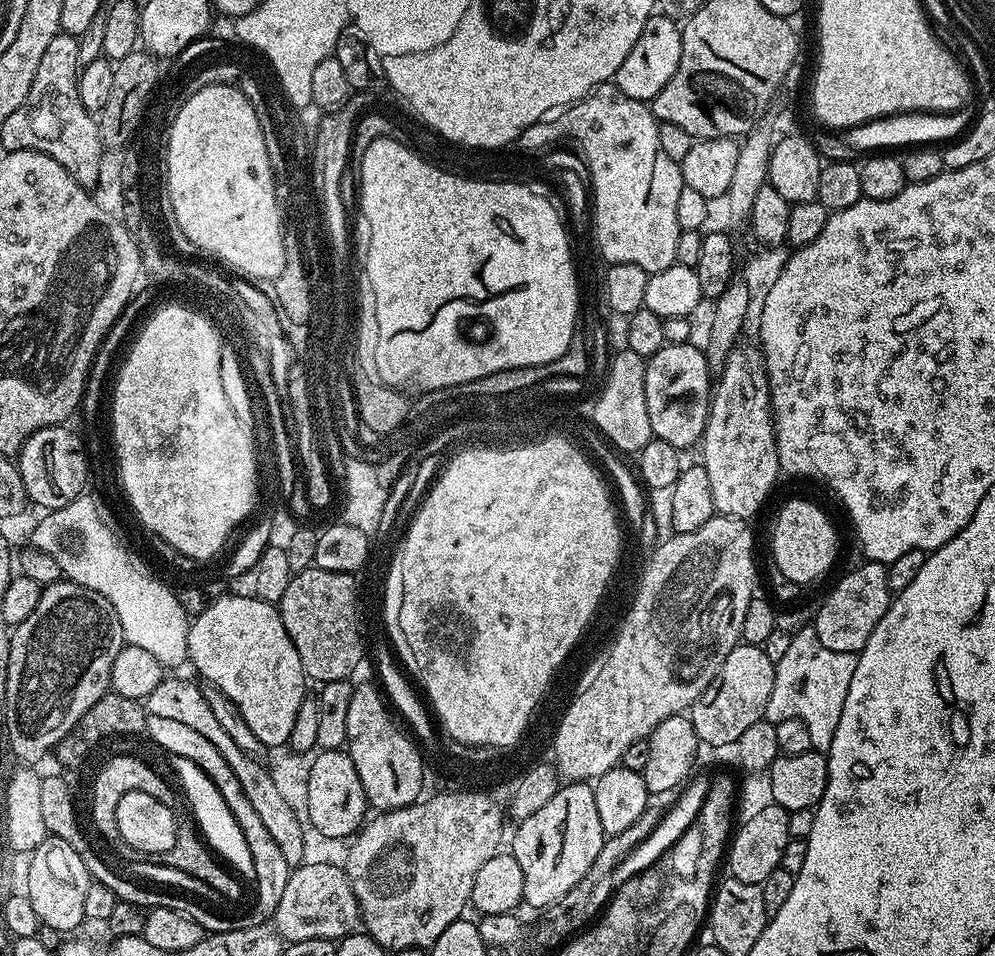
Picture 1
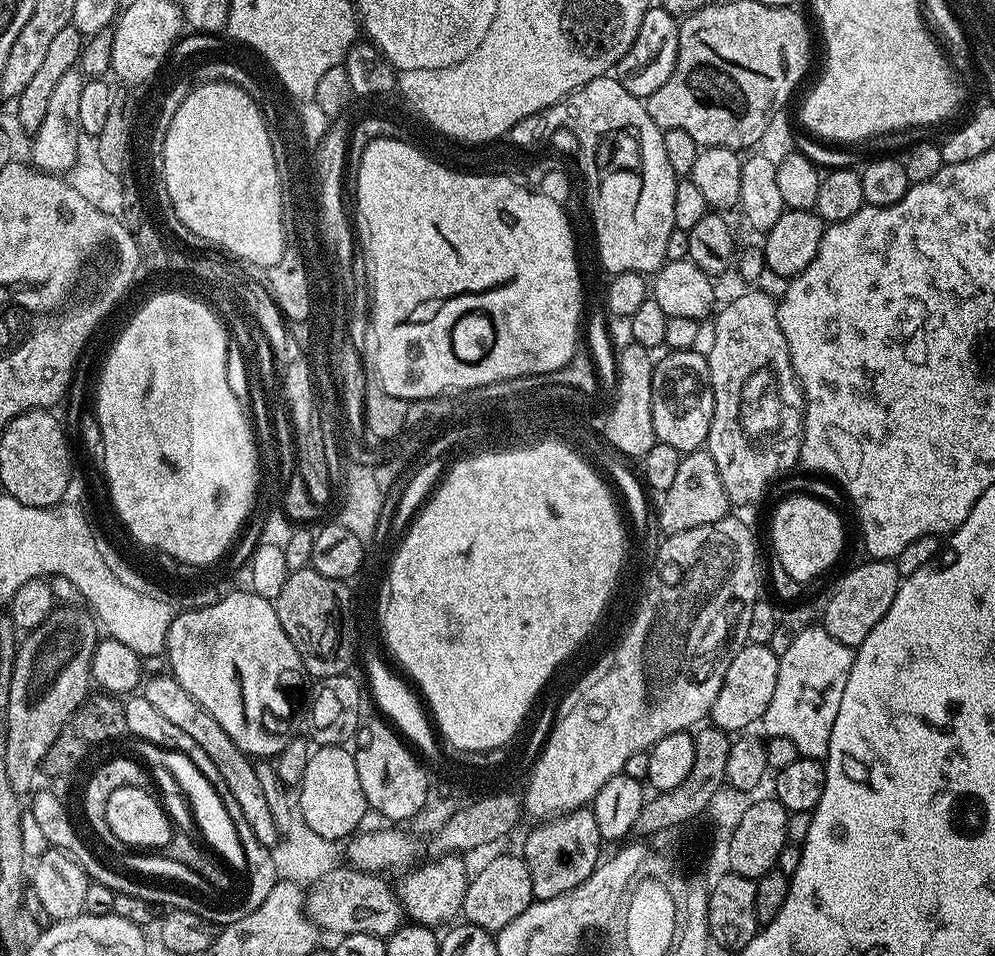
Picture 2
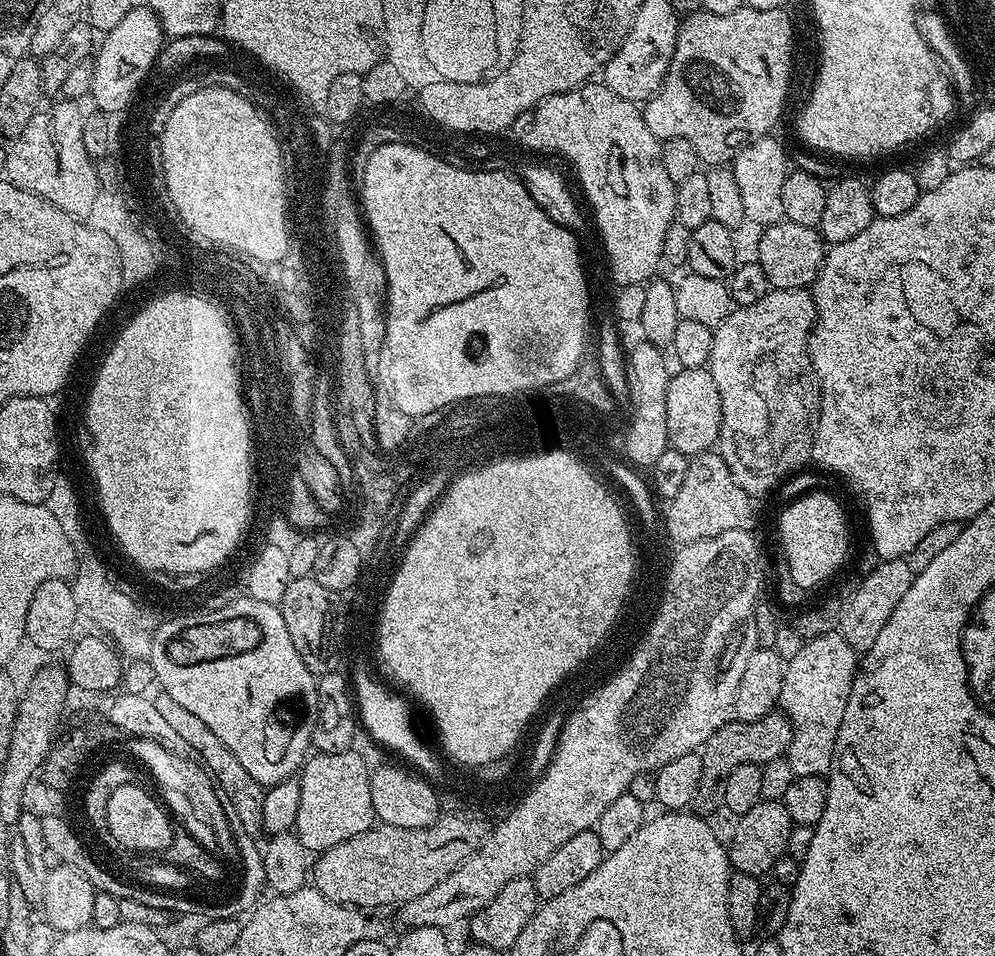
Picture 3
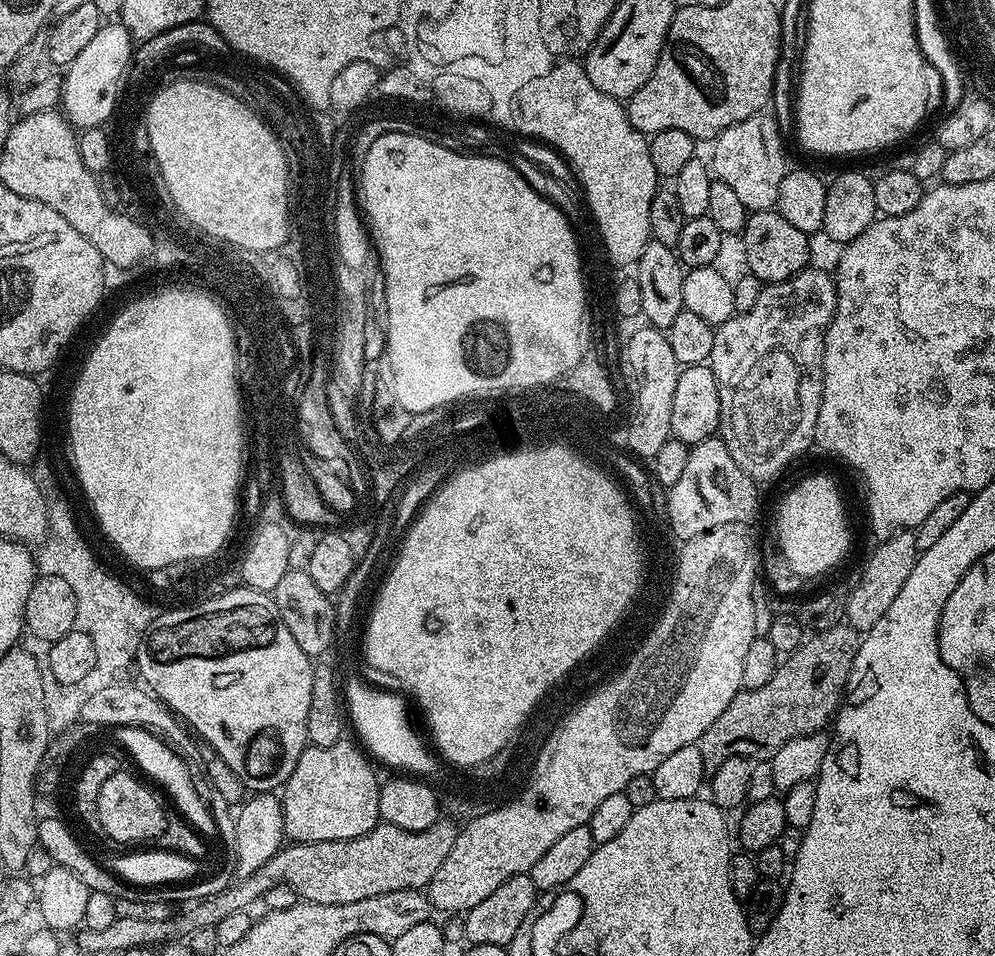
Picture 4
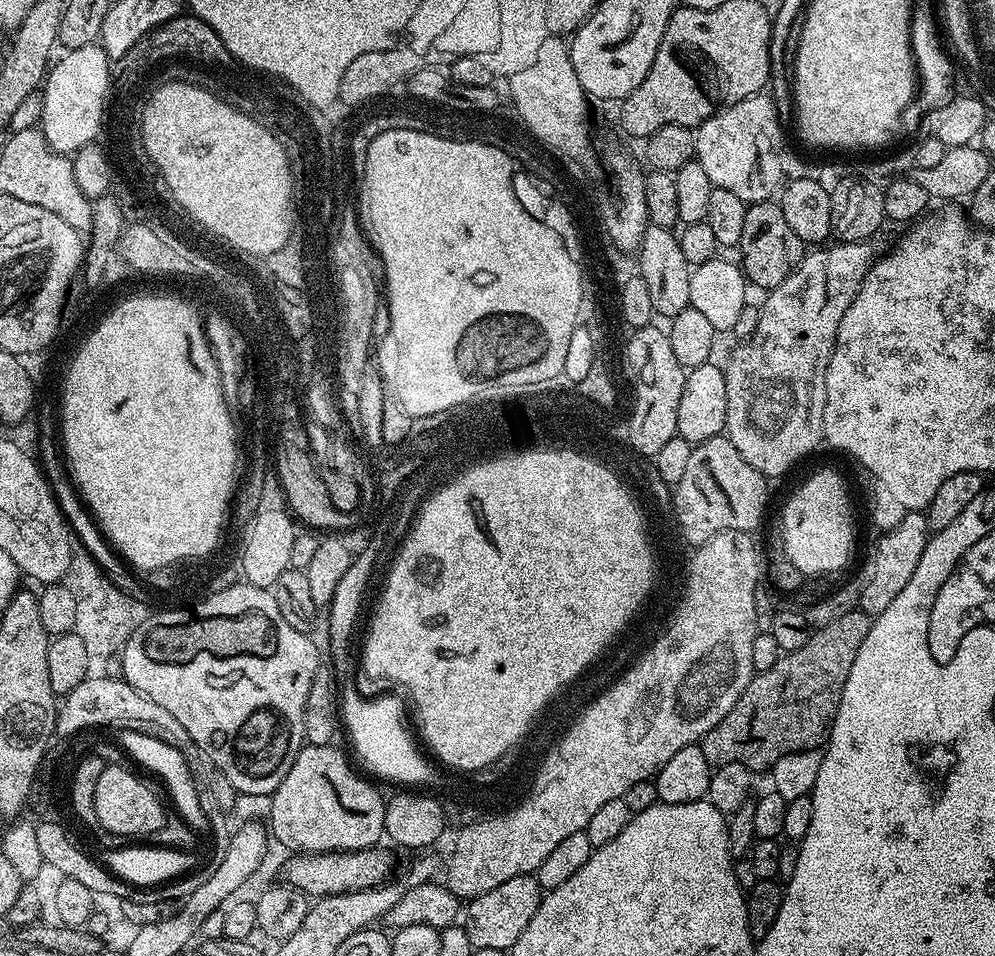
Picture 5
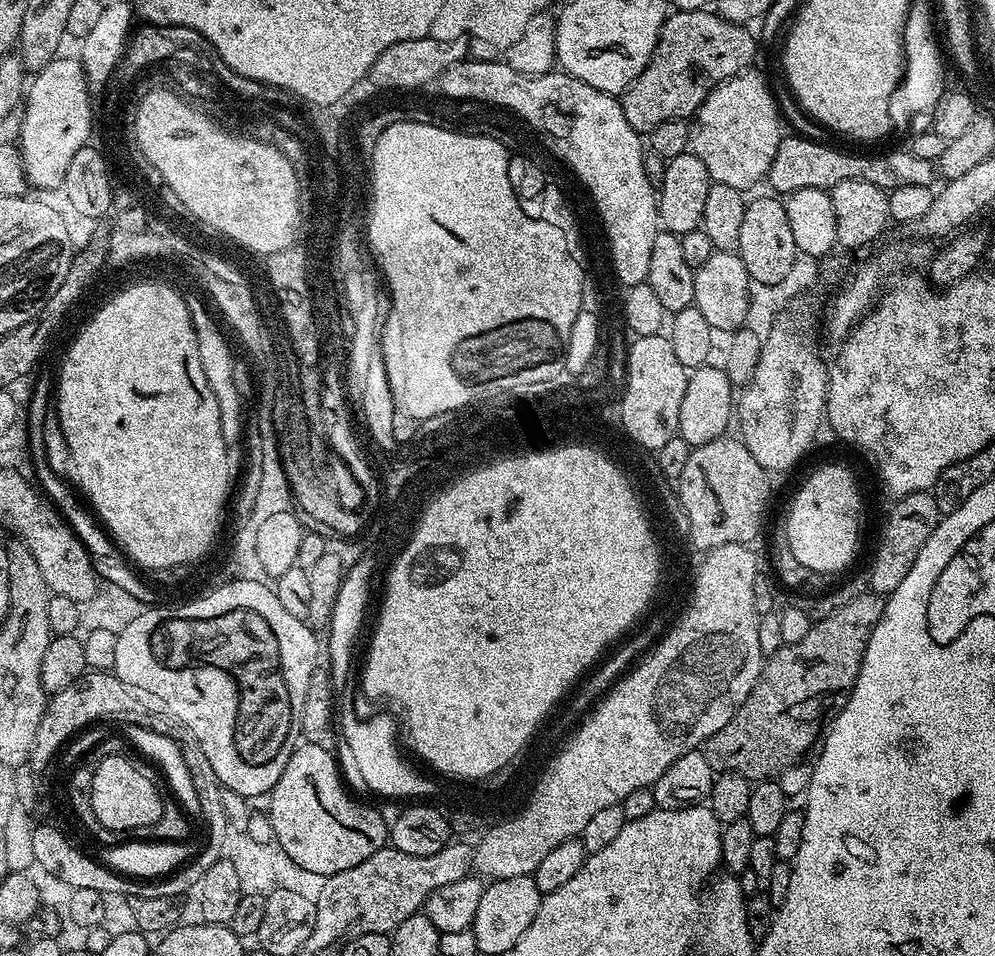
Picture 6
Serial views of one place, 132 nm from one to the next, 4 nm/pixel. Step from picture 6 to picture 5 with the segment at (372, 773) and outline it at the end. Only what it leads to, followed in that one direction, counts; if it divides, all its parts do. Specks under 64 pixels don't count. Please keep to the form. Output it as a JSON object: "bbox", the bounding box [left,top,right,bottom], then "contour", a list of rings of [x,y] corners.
{"bbox":[342,691,431,786],"contour":[[[363,691],[356,696],[348,696],[348,717],[342,720],[342,724],[345,729],[348,728],[357,754],[364,759],[364,764],[373,772],[373,777],[393,780],[400,784],[396,786],[420,786],[416,784],[424,784],[431,778],[429,757],[420,753],[421,745],[414,732],[412,737],[412,732],[404,721],[404,704],[398,697],[376,696],[373,700],[367,700]]]}

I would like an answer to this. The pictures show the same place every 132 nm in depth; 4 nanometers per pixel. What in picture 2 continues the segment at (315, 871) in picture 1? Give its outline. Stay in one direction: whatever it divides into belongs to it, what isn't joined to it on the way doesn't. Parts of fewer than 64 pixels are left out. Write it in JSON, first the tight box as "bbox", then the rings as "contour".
{"bbox":[306,866,405,938],"contour":[[[338,866],[330,874],[317,880],[306,892],[306,911],[313,924],[325,933],[333,932],[336,938],[343,938],[350,934],[370,934],[387,938],[397,932],[405,923],[404,908],[400,905],[400,897],[390,885],[384,881],[385,877],[370,872],[359,872],[351,866]]]}

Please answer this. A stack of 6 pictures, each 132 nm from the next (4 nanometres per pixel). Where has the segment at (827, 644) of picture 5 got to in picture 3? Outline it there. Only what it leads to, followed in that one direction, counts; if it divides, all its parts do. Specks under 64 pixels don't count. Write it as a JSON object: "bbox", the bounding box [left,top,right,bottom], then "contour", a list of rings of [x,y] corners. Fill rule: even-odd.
{"bbox":[695,710,792,800],"contour":[[[772,710],[767,714],[754,719],[732,718],[729,724],[721,723],[712,729],[702,741],[699,749],[702,766],[702,774],[698,778],[698,786],[695,795],[704,800],[708,800],[712,795],[717,795],[721,787],[724,775],[729,772],[741,760],[759,761],[767,757],[769,753],[776,754],[787,749],[788,739],[792,734],[788,717],[783,711]],[[760,756],[760,757],[759,757]]]}

